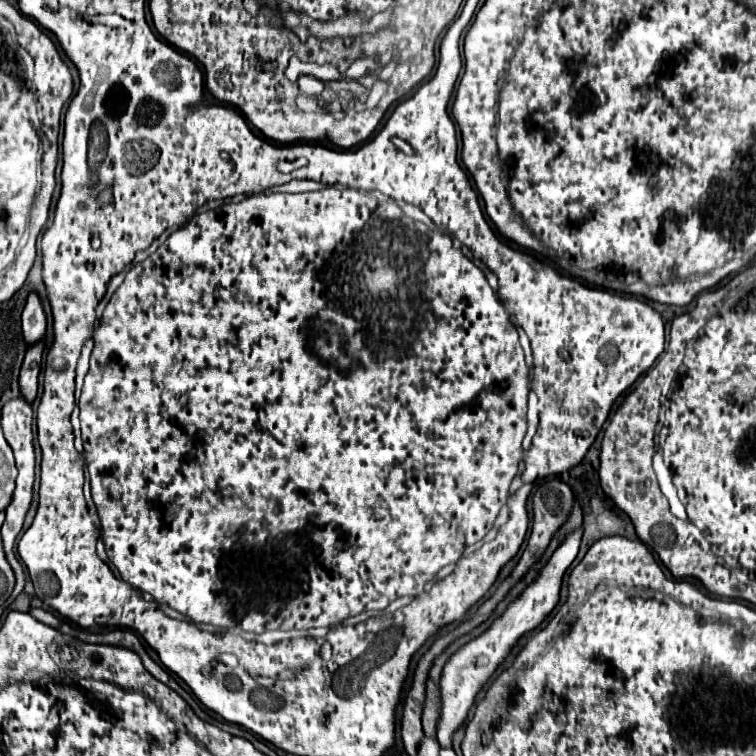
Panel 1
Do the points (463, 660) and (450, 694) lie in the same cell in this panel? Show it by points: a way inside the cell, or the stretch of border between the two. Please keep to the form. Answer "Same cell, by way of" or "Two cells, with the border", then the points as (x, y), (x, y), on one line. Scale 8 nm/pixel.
Same cell, by way of (452, 677)

